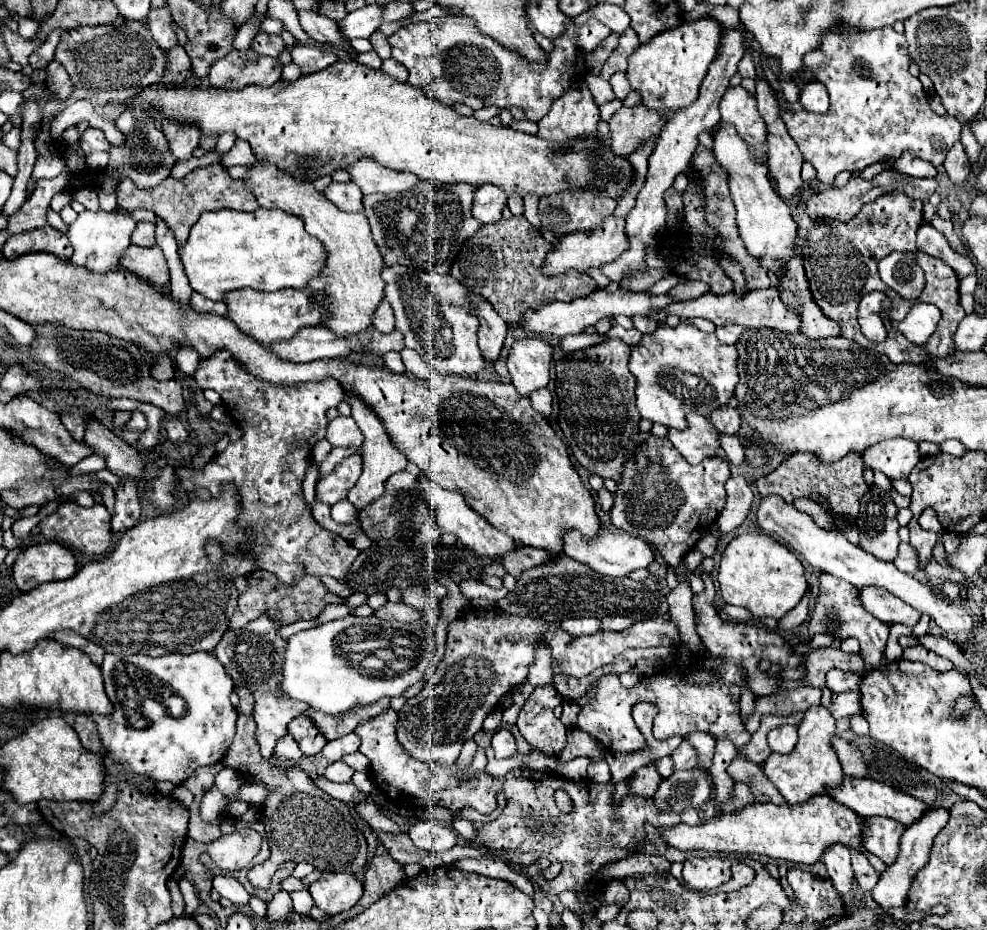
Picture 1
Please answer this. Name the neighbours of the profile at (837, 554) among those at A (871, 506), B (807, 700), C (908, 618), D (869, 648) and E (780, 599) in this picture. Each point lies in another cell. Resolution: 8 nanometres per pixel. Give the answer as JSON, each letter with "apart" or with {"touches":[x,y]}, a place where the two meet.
{"A":{"touches":[873,555]},"B":"apart","C":{"touches":[893,595]},"D":{"touches":[841,579]},"E":{"touches":[784,544]}}

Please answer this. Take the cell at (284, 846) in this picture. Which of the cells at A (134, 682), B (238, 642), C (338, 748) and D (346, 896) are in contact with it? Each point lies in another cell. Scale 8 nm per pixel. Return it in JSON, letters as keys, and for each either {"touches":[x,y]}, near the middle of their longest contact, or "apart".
{"A":{"touches":[233,738]},"B":{"touches":[257,740]},"C":"apart","D":{"touches":[341,872]}}

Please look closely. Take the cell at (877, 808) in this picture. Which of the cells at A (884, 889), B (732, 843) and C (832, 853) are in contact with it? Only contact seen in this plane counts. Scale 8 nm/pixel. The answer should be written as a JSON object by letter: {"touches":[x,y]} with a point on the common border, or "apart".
{"A":{"touches":[918,817]},"B":{"touches":[843,804]},"C":"apart"}

